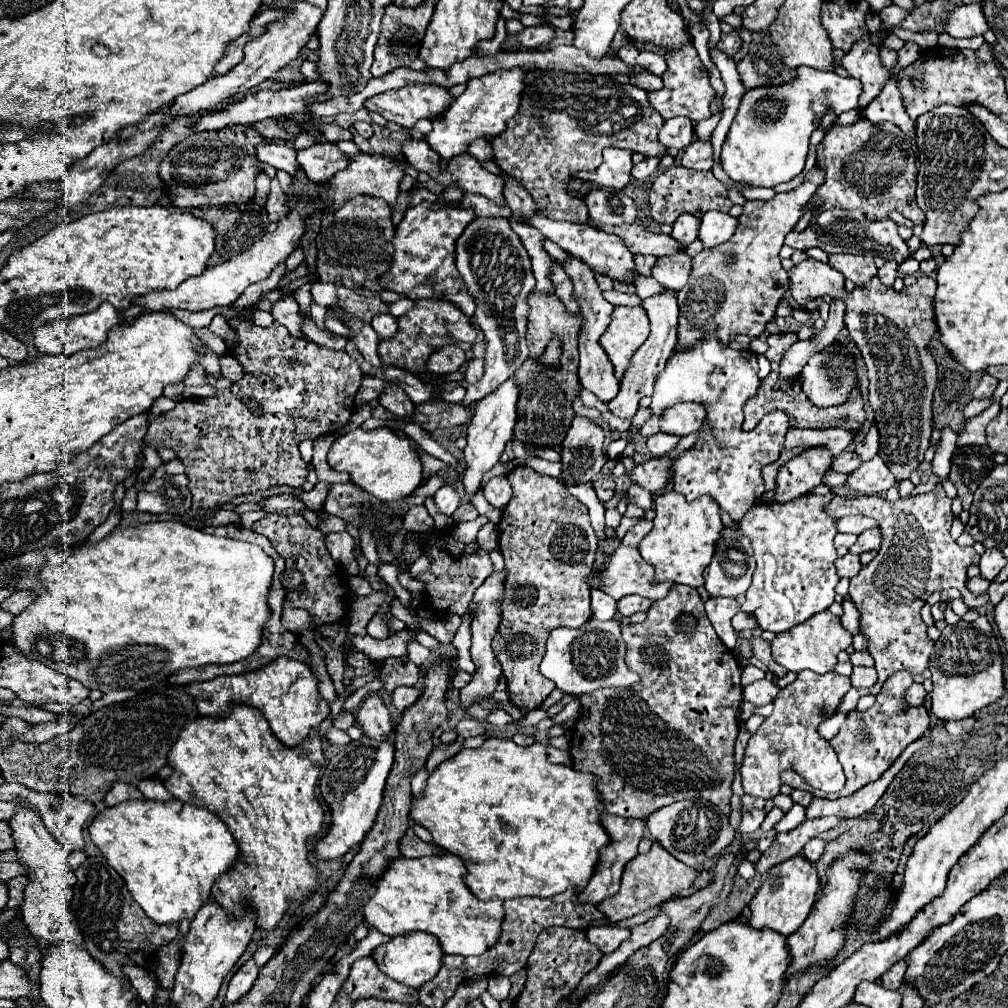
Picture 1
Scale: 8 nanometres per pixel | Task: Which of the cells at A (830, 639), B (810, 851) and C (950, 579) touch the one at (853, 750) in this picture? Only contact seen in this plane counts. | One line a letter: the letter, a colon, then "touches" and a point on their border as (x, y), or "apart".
A: apart
B: apart
C: touches (890, 677)

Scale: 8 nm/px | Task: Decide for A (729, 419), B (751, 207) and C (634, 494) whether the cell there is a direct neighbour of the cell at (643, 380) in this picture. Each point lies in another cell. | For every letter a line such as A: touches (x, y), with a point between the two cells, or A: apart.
A: touches (659, 371)
B: touches (678, 320)
C: apart

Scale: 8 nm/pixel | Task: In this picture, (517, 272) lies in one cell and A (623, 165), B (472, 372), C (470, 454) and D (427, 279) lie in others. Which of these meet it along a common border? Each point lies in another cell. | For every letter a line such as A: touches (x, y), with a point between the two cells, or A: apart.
A: apart
B: touches (481, 375)
C: touches (494, 392)
D: touches (459, 271)

